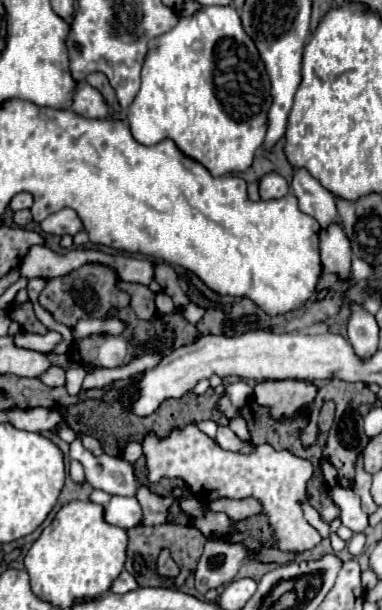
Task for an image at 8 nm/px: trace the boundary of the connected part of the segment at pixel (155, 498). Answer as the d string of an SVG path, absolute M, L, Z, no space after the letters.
M140 487L136 493L136 499L140 501L142 511L144 511L142 525L164 525L168 521L168 509L176 501L170 495L168 497L156 495L148 487Z

